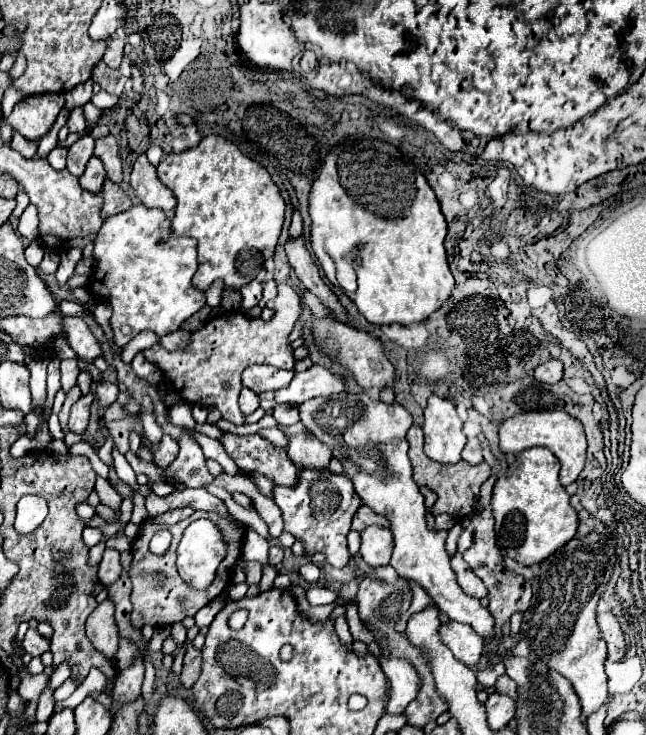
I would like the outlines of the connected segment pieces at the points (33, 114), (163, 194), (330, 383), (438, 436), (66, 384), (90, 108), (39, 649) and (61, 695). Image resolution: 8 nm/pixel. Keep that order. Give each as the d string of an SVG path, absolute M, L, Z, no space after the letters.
M62 93L32 95L22 99L22 103L14 105L14 111L10 113L10 117L6 117L6 123L10 123L10 127L26 139L38 141L42 139L42 135L46 135L46 131L50 131L62 107Z
M146 153L138 155L132 167L130 185L146 207L160 207L162 211L172 211L176 207L172 191L158 179L156 169L146 159Z
M312 365L304 373L296 373L292 383L284 389L276 391L274 401L276 403L290 403L290 405L300 405L306 399L312 397L330 397L336 393L344 391L342 377L332 375L326 367Z
M432 395L428 399L428 407L424 409L424 453L434 459L434 461L440 461L440 463L458 463L462 457L462 449L466 445L466 435L462 433L462 421L456 413L456 407L444 399L444 397L438 397L438 395Z
M64 359L62 361L62 389L68 393L76 385L76 377L80 373L76 359Z
M88 102L85 106L83 106L84 116L86 119L86 127L93 128L99 120L99 116L101 114L106 114L107 111L103 109L99 109L92 102Z
M30 627L28 633L26 633L26 637L24 637L24 649L32 657L40 657L44 651L50 649L50 639L46 639L44 635L40 635L38 629Z
M70 677L70 679L66 679L58 689L54 689L54 701L64 701L64 699L68 699L74 691L76 691L76 687L78 687L78 679L74 679L74 677Z

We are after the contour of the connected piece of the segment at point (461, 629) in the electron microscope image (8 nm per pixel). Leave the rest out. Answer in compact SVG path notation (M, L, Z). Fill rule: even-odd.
M450 621L448 625L442 625L440 635L458 661L472 669L476 667L484 651L484 639L470 625Z

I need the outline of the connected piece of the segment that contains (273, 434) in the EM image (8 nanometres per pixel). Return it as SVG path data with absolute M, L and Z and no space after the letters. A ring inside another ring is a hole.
M260 429L258 435L262 435L262 439L270 439L270 443L274 443L274 447L286 447L288 439L280 429Z

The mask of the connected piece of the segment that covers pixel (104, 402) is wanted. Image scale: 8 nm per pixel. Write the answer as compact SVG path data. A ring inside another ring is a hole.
M100 383L98 389L96 389L96 395L98 395L98 405L100 407L108 407L110 403L116 401L118 397L118 387L116 385L110 385L110 383Z

